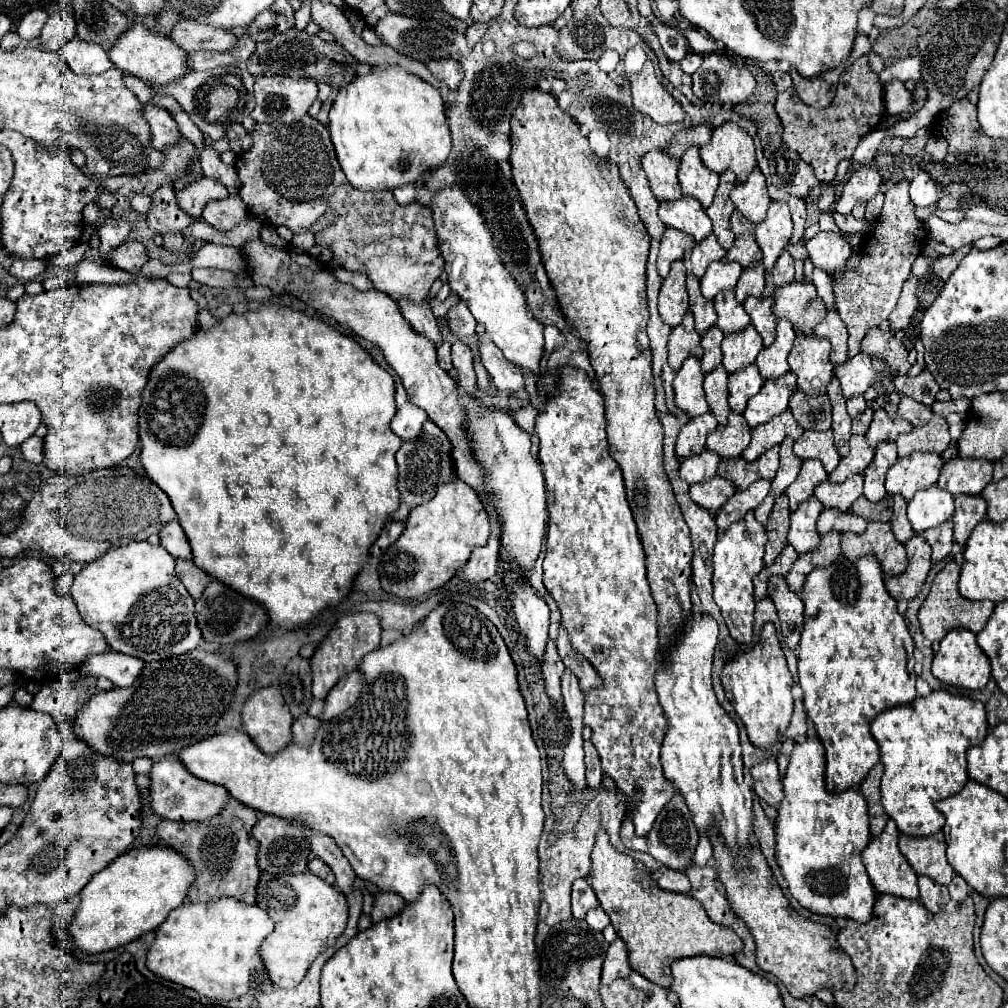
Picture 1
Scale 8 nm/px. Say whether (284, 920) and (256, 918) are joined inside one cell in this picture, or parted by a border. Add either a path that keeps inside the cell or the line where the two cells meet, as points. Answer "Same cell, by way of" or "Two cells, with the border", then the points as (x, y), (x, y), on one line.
Two cells, with the border (256, 904), (264, 908), (265, 912), (275, 923), (273, 932), (265, 938), (260, 949), (260, 955), (268, 974)

